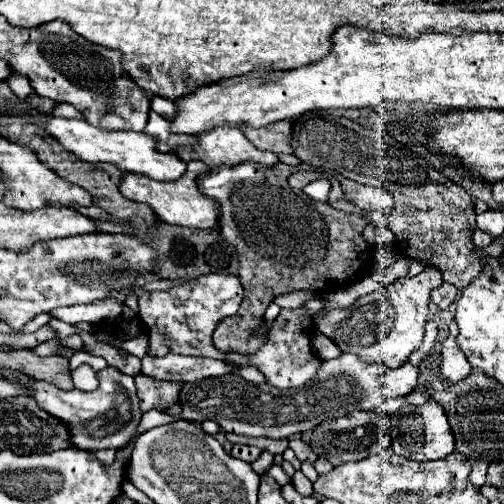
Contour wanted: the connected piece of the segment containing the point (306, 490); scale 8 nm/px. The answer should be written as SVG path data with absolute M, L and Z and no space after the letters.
M295 472L295 474L293 474L293 486L295 486L295 490L297 490L301 496L313 496L313 494L315 494L311 482L303 476L303 472Z

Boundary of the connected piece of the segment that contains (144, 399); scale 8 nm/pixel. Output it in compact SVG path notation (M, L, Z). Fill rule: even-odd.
M137 376L135 384L141 400L141 412L149 412L153 408L157 408L159 412L167 412L167 408L179 404L179 392L183 388L183 382L165 382L149 376ZM143 378L145 384L141 382Z

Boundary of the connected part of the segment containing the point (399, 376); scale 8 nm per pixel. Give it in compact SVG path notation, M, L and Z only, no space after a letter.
M341 354L339 358L321 362L317 376L303 388L279 390L271 384L251 384L237 374L211 376L185 384L181 392L181 418L189 422L213 420L223 432L263 438L291 438L313 430L329 418L339 418L353 410L375 410L387 398L403 398L415 390L419 370L409 362L395 370L379 364L363 364L357 356Z

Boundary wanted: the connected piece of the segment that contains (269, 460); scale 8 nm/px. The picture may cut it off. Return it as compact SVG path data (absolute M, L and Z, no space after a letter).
M262 451L259 458L251 464L253 470L260 476L263 475L266 470L274 463L273 455L267 451Z

